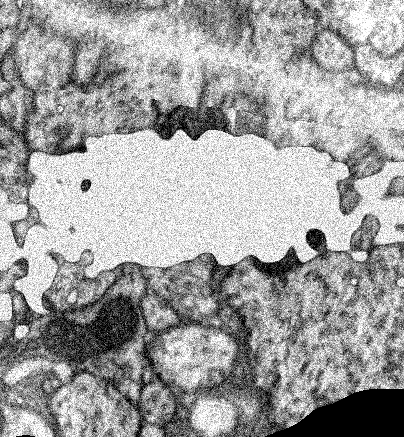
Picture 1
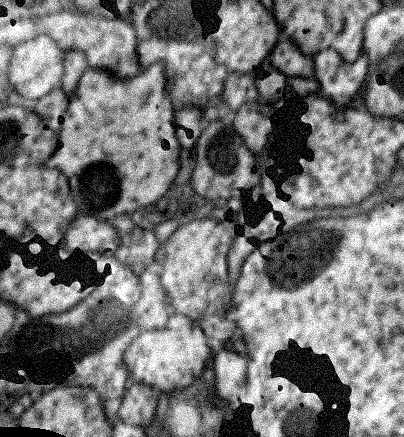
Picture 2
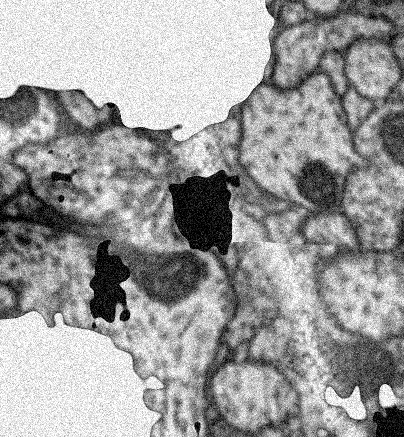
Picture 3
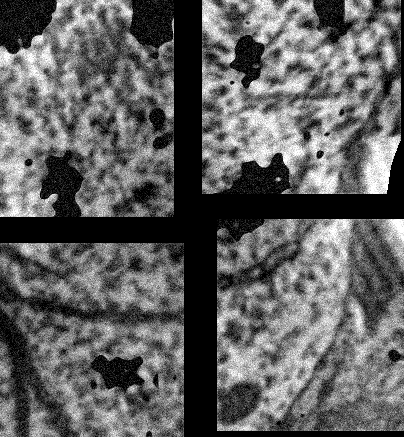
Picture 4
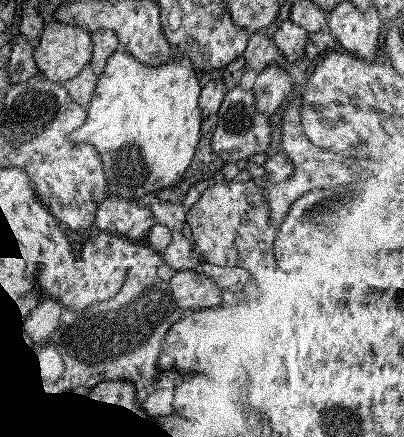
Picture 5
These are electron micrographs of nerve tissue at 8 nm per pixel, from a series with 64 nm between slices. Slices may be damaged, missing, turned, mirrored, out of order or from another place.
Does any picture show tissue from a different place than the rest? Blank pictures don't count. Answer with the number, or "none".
4

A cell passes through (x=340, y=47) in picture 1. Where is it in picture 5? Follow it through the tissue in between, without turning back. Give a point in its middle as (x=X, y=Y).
(x=303, y=13)

